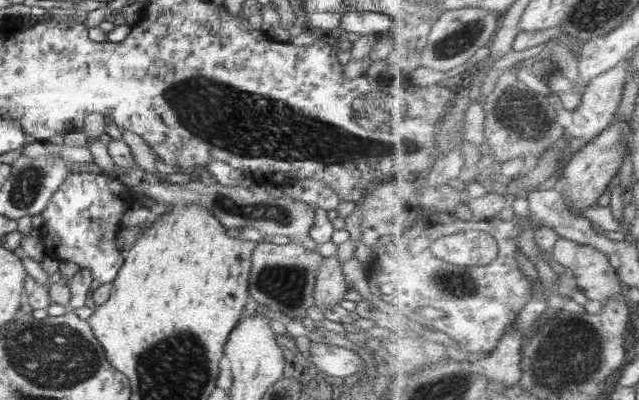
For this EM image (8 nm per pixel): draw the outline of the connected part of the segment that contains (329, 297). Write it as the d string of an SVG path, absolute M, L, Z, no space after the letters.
M337 256L324 258L316 274L313 288L316 306L339 305L344 300L343 296L347 291L341 260Z

